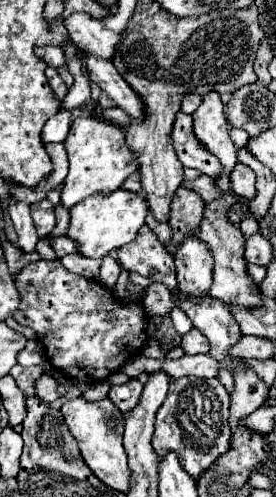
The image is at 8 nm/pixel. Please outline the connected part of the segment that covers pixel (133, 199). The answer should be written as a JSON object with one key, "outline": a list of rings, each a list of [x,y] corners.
{"outline":[[[118,189],[110,197],[102,195],[88,197],[86,201],[70,209],[68,237],[78,243],[78,253],[82,253],[84,257],[98,259],[108,255],[112,249],[118,249],[134,241],[138,229],[146,219],[146,213],[148,213],[148,203],[138,193],[130,193],[126,189]]]}

